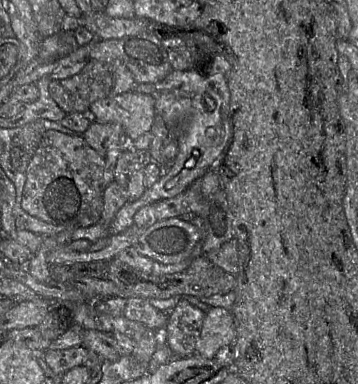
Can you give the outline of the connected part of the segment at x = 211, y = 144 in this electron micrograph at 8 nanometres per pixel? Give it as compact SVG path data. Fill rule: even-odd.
M197 67L185 71L173 69L162 81L157 83L137 83L133 91L149 94L154 97L156 101L156 115L160 115L163 118L168 128L169 126L177 124L184 125L184 131L177 135L178 154L174 162L167 164L168 169L164 168L164 170L172 172L173 187L165 190L158 187L155 190L151 190L144 197L139 198L136 201L127 202L117 212L111 226L108 226L108 224L104 224L103 222L98 222L86 228L76 228L72 234L73 241L77 239L86 239L91 243L94 243L108 234L112 234L112 230L114 230L114 232L123 232L130 228L134 225L134 216L140 208L146 205L154 204L163 199L176 197L177 195L183 193L196 179L202 177L208 170L215 169L225 146L228 145L229 142L232 144L233 128L229 119L230 91L225 75L206 74L202 71L202 69Z

